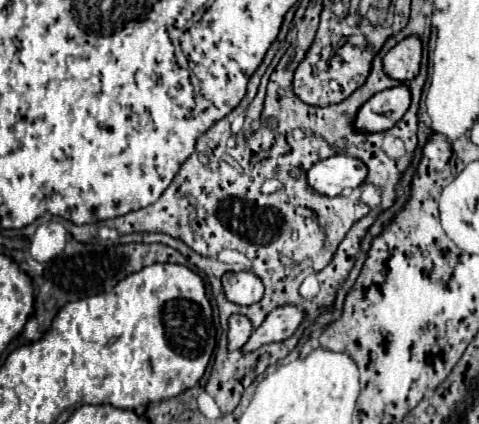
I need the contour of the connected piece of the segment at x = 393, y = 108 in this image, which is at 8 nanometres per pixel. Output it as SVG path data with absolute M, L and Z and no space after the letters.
M406 85L384 89L370 97L356 113L354 129L364 133L378 133L392 129L410 107L410 91Z

